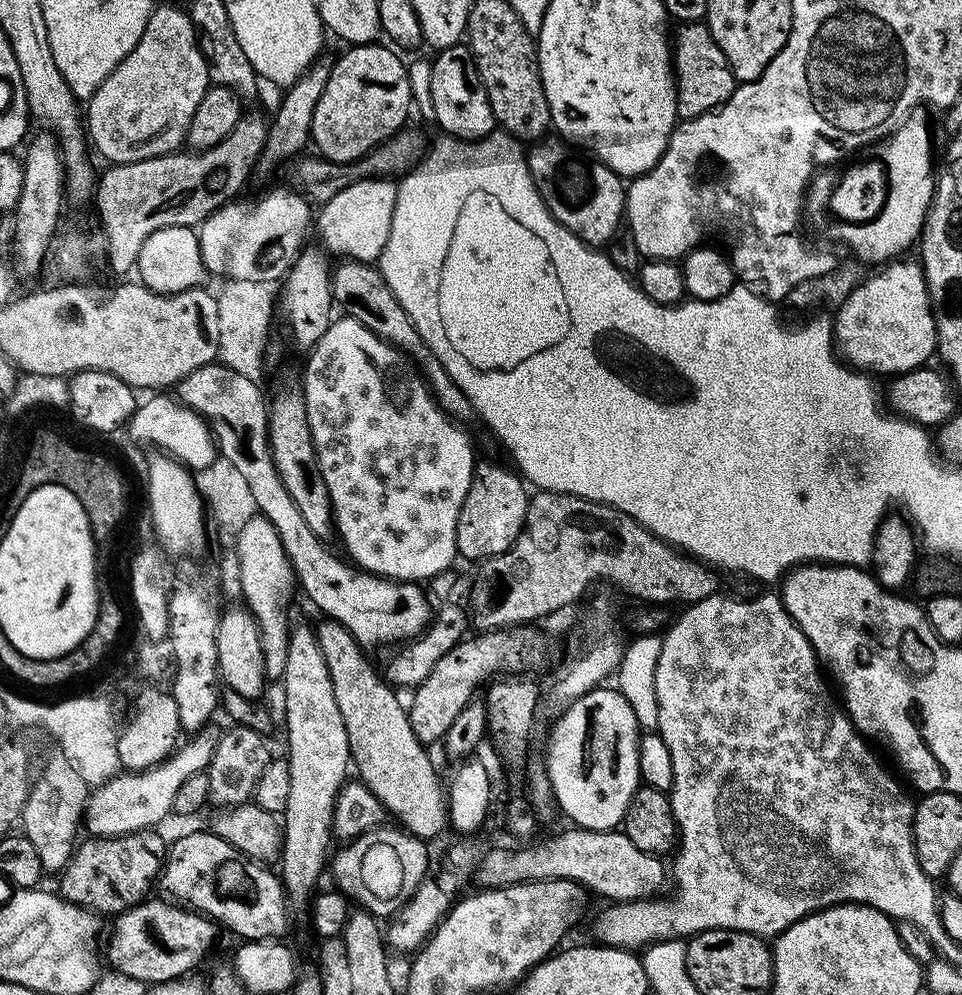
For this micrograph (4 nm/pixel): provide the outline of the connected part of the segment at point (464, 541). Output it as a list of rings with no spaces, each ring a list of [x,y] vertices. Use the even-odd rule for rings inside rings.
[[[483,459],[477,463],[472,485],[458,514],[456,550],[461,557],[465,556],[468,560],[479,562],[502,554],[512,548],[512,543],[524,529],[530,492],[524,489],[525,481],[511,467],[509,468],[491,464],[490,461]]]

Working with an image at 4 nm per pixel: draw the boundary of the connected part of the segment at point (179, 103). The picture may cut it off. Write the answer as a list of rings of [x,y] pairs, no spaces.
[[[157,3],[153,7],[150,18],[146,22],[146,30],[142,30],[142,38],[138,38],[138,46],[134,46],[134,50],[130,50],[130,54],[126,54],[126,58],[118,65],[113,72],[106,78],[106,82],[102,82],[102,86],[98,86],[98,90],[86,102],[86,136],[92,144],[108,159],[109,165],[129,164],[130,162],[142,162],[146,158],[158,158],[159,156],[169,155],[181,147],[185,143],[188,127],[190,126],[190,118],[194,118],[194,110],[198,110],[198,102],[202,102],[202,98],[206,94],[206,90],[210,87],[208,78],[208,67],[200,53],[198,43],[198,32],[192,23],[191,16],[183,7],[175,8],[172,4]]]

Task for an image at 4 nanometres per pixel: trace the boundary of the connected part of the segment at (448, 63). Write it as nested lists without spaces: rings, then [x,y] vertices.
[[[459,43],[453,48],[439,49],[435,56],[428,92],[432,95],[432,112],[436,115],[437,122],[444,127],[441,129],[447,135],[462,140],[479,140],[480,137],[487,136],[497,127],[497,123],[490,110],[490,98],[486,98],[486,90],[476,72],[476,59],[472,57],[472,51]]]

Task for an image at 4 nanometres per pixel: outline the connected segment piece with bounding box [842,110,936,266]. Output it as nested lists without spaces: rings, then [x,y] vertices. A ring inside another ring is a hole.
[[[917,110],[908,116],[904,123],[892,133],[891,136],[887,137],[883,141],[884,143],[884,156],[888,156],[888,164],[892,164],[892,200],[888,200],[888,212],[883,212],[878,214],[878,218],[874,218],[874,223],[868,224],[868,228],[860,228],[856,224],[849,224],[847,228],[843,229],[842,236],[844,240],[848,243],[848,248],[857,256],[860,260],[865,260],[868,264],[876,264],[872,266],[883,266],[897,258],[903,257],[904,252],[908,247],[915,245],[919,241],[920,233],[924,231],[924,219],[928,217],[928,207],[932,204],[932,195],[936,192],[936,176],[934,175],[934,168],[932,172],[932,136],[928,133],[928,120],[923,116],[923,111]]]

